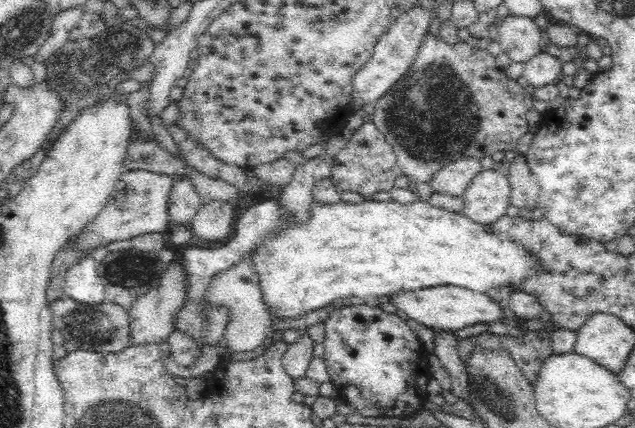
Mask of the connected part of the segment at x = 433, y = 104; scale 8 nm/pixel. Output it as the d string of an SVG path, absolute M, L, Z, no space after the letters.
M428 32L407 75L376 101L373 123L394 149L398 164L409 180L429 182L436 170L462 156L480 159L492 152L515 150L519 138L530 131L526 112L533 107L533 96L496 68L494 58L486 49L474 48L471 42L459 41L450 46Z

